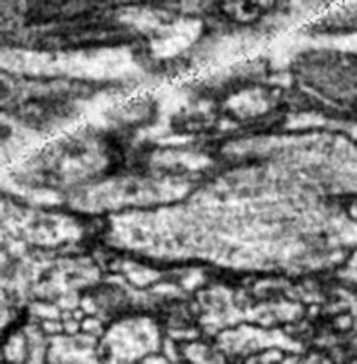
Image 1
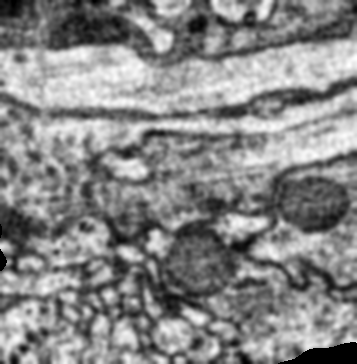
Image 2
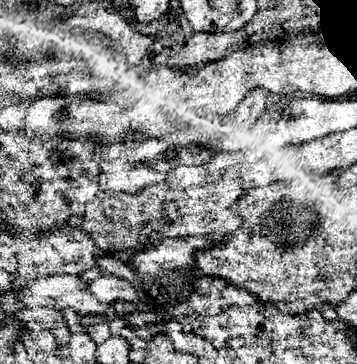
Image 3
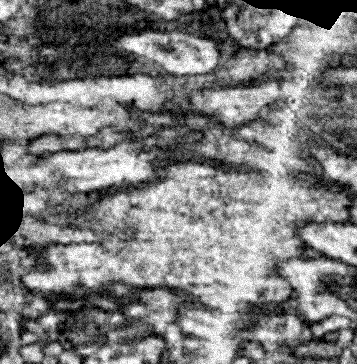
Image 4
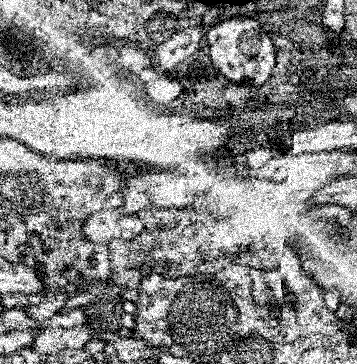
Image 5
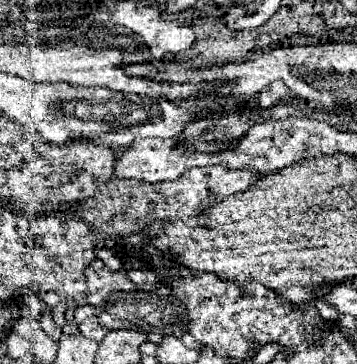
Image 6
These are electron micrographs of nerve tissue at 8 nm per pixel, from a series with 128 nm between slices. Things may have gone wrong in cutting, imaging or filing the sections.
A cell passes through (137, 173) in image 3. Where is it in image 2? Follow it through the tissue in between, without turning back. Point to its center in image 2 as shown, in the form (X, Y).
(131, 168)

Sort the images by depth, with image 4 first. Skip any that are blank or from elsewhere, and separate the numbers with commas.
4, 1, 6, 3, 2, 5

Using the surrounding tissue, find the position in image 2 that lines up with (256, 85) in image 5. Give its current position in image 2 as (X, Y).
(254, 36)

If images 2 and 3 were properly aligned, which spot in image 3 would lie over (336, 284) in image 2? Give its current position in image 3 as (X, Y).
(316, 306)

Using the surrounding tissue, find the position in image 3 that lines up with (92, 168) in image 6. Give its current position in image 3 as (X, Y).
(90, 176)

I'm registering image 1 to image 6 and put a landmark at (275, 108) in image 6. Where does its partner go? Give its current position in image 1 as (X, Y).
(278, 101)

